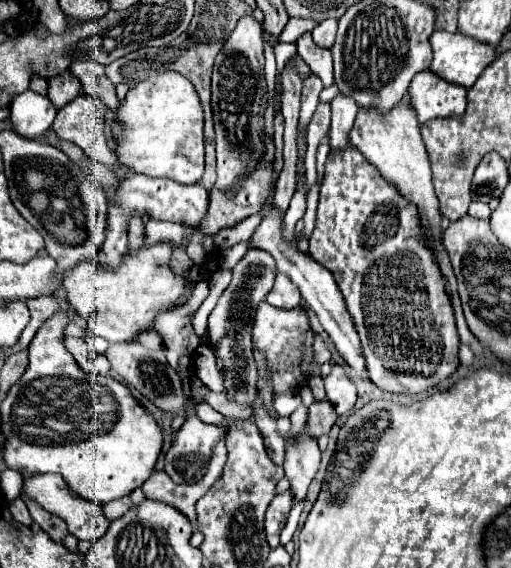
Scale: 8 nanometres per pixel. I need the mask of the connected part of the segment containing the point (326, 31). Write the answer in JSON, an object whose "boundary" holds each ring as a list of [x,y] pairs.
{"boundary":[[[326,19],[322,23],[318,23],[312,31],[312,39],[316,45],[320,47],[326,47],[330,49],[332,43],[334,43],[334,37],[336,37],[336,27],[338,27],[338,21],[336,19]]]}

